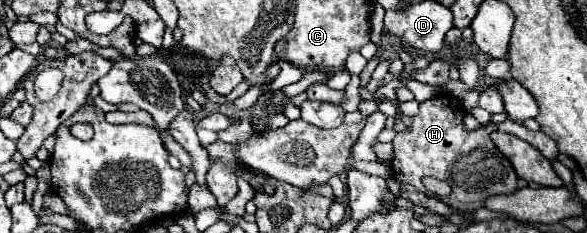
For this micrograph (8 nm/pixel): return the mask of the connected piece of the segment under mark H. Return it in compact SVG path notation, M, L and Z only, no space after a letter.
M437 93L433 99L421 103L419 115L401 117L407 129L397 133L393 139L393 173L399 183L409 183L421 193L429 193L423 185L423 177L441 179L451 187L451 193L447 197L437 197L439 201L457 211L475 211L483 207L487 197L515 193L519 179L507 157L491 143L489 135L497 129L497 125L487 123L469 131L463 125L464 111L457 97Z

